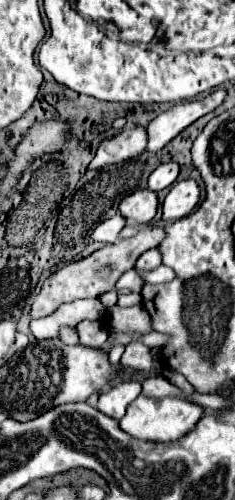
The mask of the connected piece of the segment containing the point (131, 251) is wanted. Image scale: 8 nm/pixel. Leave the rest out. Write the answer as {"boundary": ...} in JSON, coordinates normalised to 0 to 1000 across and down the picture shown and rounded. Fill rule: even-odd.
{"boundary":[[[638,448],[638,452],[604,456],[579,472],[562,472],[545,480],[511,480],[502,488],[460,488],[460,492],[409,500],[400,508],[383,508],[374,516],[357,516],[340,524],[306,524],[306,528],[255,536],[238,548],[221,548],[187,564],[153,604],[136,608],[136,636],[179,636],[179,632],[221,628],[264,604],[306,604],[323,596],[417,596],[443,584],[468,584],[485,576],[485,568],[502,564],[502,556],[536,540],[570,536],[579,516],[604,504],[621,504],[638,496],[664,496],[698,480],[698,472],[706,472],[706,464],[698,464],[689,452],[647,452]]]}

